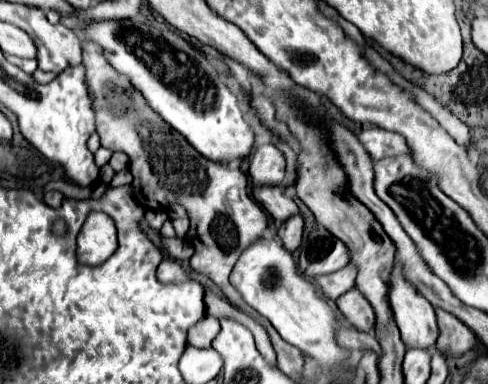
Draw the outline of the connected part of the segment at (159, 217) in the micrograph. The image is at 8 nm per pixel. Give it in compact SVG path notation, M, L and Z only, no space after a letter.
M148 209L146 211L146 221L148 221L148 225L152 227L152 229L156 229L156 231L160 231L160 227L162 227L162 223L166 221L166 217L168 217L168 213L166 211L154 211L154 209Z

